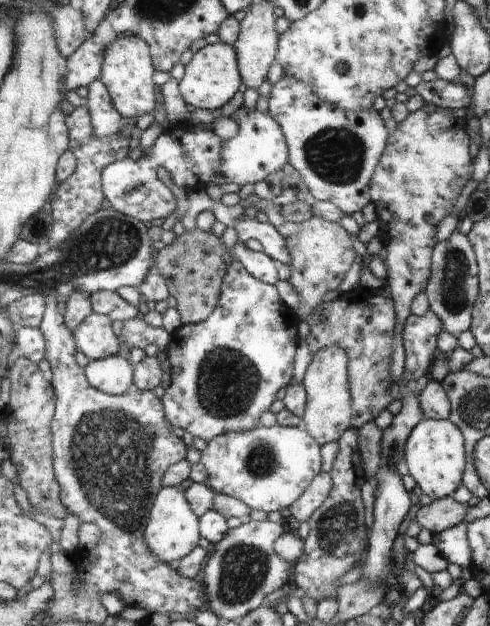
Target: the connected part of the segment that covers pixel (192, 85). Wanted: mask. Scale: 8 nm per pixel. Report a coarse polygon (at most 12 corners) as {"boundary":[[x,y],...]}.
{"boundary":[[237,48],[199,50],[185,66],[187,104],[221,110],[241,88]]}

